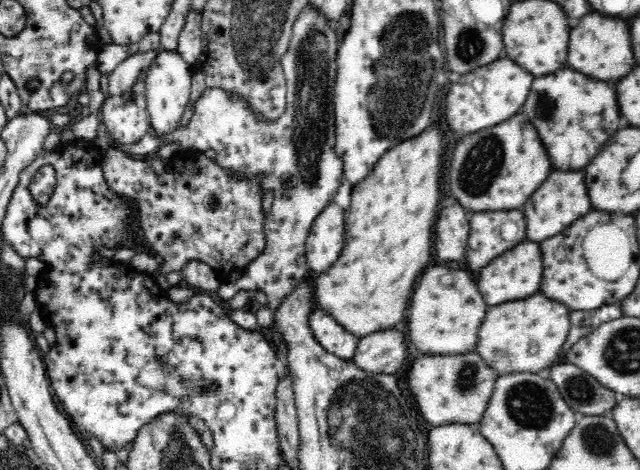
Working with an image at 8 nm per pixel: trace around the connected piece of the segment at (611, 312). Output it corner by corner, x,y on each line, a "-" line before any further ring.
621,304
602,305
599,309
585,309
585,311
571,311
571,335
567,337
567,343
561,349
560,361
564,360
565,351
573,345
573,341
579,341
599,325
623,317

